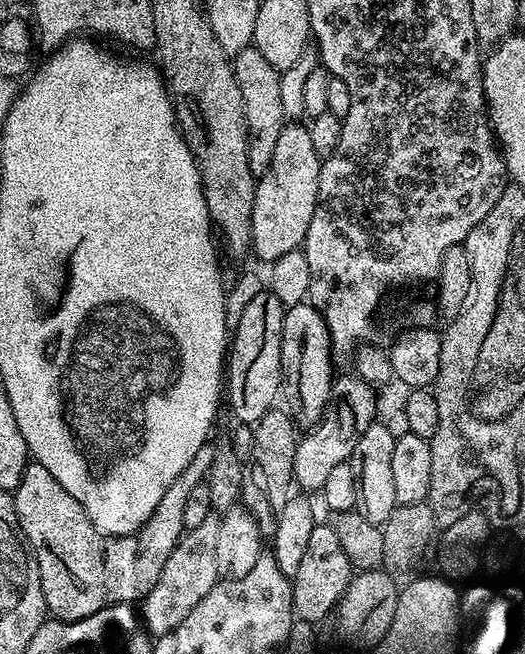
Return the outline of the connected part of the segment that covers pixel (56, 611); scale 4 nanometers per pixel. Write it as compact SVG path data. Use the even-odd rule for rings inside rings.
M208 446L200 448L198 454L194 454L190 466L186 466L186 470L182 470L182 474L174 478L174 482L162 496L162 502L158 502L154 514L150 514L150 518L132 536L107 536L105 532L99 532L94 522L90 522L86 510L82 510L78 498L74 498L70 490L63 488L62 482L58 482L58 478L54 478L54 474L50 474L46 466L29 462L24 467L22 478L11 493L11 497L18 526L38 562L45 609L58 620L81 620L90 618L90 614L98 614L98 610L115 604L143 601L144 596L150 594L150 590L154 590L154 582L158 582L162 566L166 566L166 558L170 558L170 554L186 531L182 522L186 498L190 498L190 490L194 490L194 486L201 484L207 477L212 454L213 449Z

